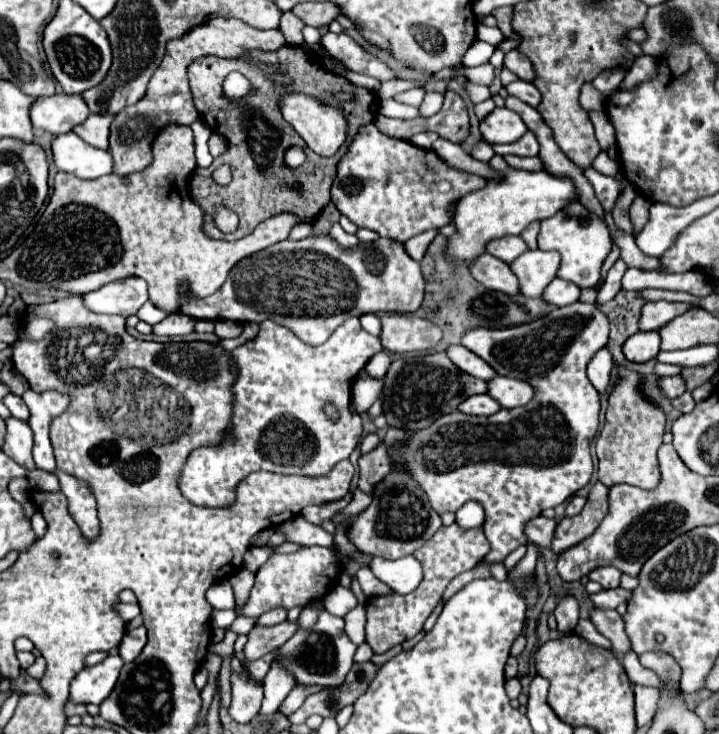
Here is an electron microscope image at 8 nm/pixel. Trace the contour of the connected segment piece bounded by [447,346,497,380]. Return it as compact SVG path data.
M451 346L449 350L447 350L447 354L449 354L449 358L463 370L463 372L467 372L467 374L471 374L471 376L475 376L475 378L483 378L483 380L491 380L491 378L495 378L495 370L491 370L491 366L483 360L483 358L479 358L477 354L473 354L471 350L467 350L465 346Z

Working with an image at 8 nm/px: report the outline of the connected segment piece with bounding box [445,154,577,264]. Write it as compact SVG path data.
M493 156L489 164L505 174L503 182L487 182L483 190L475 190L467 196L463 196L455 204L455 234L447 238L445 256L451 262L475 262L481 254L485 254L483 246L487 246L495 238L521 234L533 220L545 220L567 202L577 200L573 192L573 184L563 178L555 178L547 174L545 170L539 172L525 172L525 170L511 170L507 162L503 162L502 156Z

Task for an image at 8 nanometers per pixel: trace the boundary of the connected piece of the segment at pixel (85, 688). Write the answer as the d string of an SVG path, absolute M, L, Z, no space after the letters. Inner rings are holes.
M111 654L103 662L83 668L71 682L69 700L73 704L101 704L113 690L119 670L123 666L123 660L119 654Z

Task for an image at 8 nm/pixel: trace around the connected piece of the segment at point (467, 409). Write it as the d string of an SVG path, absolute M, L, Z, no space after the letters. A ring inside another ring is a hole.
M477 394L467 398L467 402L463 402L463 406L459 406L461 412L465 414L475 414L475 416L491 416L501 408L501 404L491 398L489 394Z

